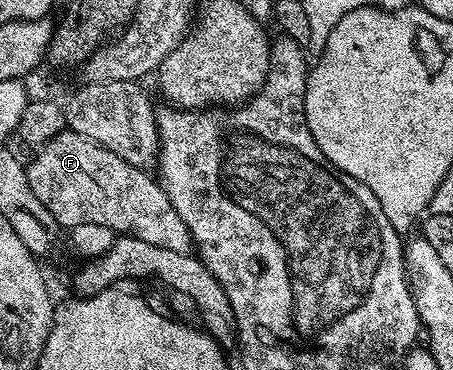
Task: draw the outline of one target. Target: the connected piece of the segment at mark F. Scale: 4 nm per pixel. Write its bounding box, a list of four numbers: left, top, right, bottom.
[27,131,194,253]

